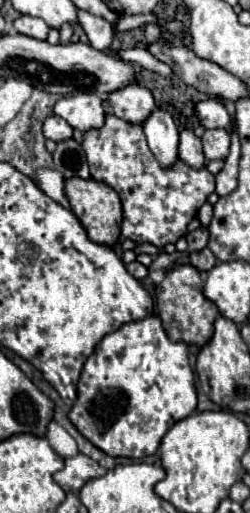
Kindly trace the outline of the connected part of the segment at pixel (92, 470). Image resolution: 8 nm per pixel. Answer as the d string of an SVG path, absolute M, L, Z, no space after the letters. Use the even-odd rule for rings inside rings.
M79 453L79 455L75 455L75 457L65 459L65 467L63 467L61 471L57 471L57 473L53 475L53 479L55 479L55 483L61 485L61 489L63 489L65 493L75 493L75 495L77 495L77 493L81 491L81 487L83 487L89 479L97 477L97 473L99 473L97 461L93 461L91 457Z

